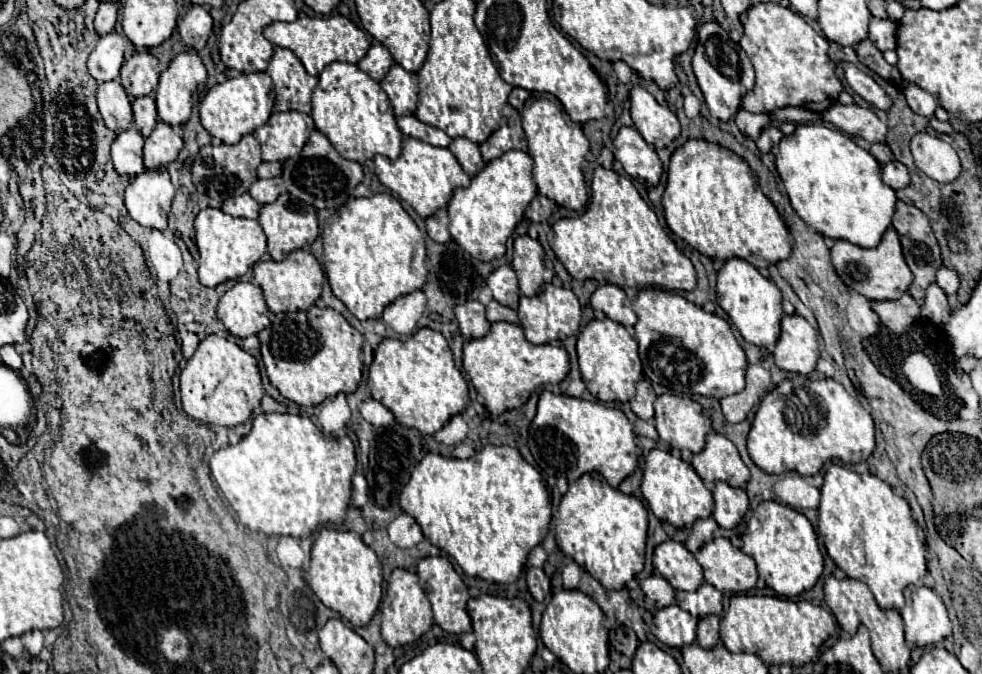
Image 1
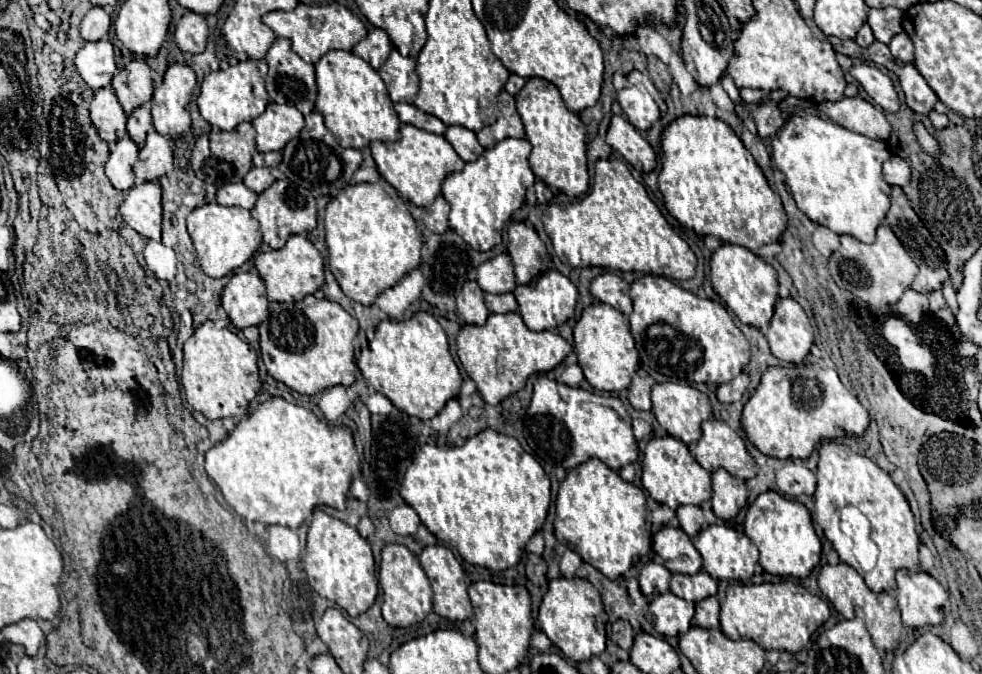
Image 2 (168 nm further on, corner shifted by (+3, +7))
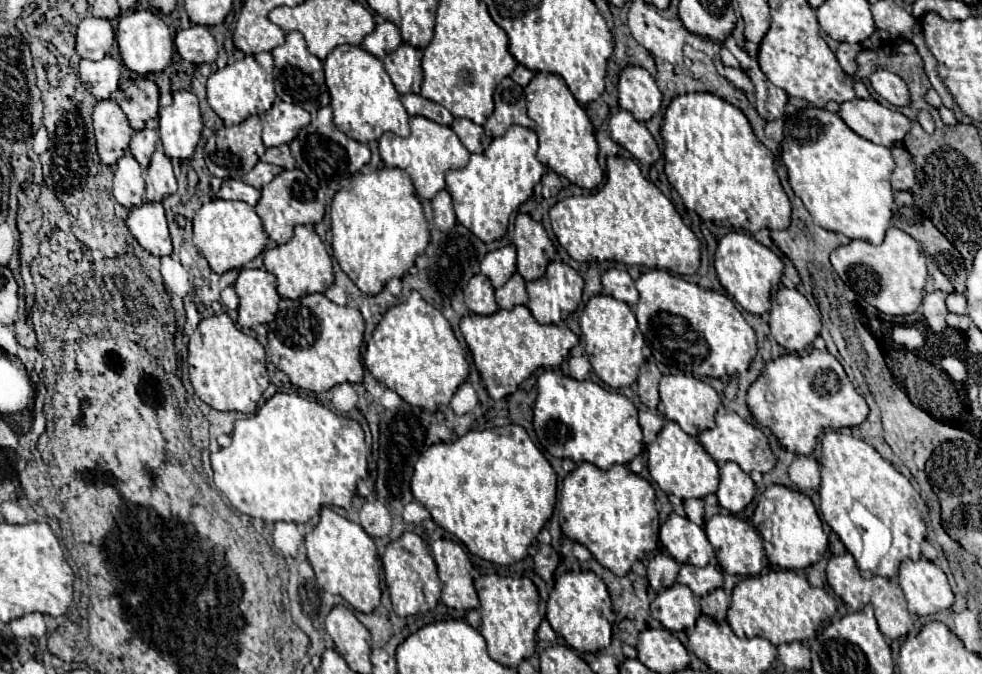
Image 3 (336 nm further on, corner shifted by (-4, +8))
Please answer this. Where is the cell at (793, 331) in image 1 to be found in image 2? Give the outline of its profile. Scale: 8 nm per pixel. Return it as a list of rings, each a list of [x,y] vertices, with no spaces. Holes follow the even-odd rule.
[[[783,298],[775,304],[775,314],[765,338],[775,358],[801,364],[813,346],[815,330],[803,308],[793,298]]]

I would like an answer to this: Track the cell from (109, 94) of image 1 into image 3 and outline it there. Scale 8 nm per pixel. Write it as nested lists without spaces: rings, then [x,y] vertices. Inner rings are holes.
[[[98,101],[92,113],[92,125],[102,165],[114,165],[120,157],[126,155],[134,133],[126,115],[114,101]]]

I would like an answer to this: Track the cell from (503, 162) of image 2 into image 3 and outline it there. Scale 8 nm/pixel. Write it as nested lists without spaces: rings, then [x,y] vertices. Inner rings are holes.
[[[512,125],[502,137],[496,137],[484,153],[470,155],[466,167],[446,173],[446,187],[452,195],[456,217],[478,239],[486,243],[500,239],[506,233],[510,215],[532,195],[534,185],[546,173],[546,167],[536,159],[536,151],[536,131]]]

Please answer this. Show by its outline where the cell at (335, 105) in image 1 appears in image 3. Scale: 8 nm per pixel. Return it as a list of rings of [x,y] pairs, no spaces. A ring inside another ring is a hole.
[[[338,45],[326,59],[326,85],[330,89],[330,107],[334,111],[334,125],[354,141],[368,143],[372,139],[380,139],[382,133],[392,131],[400,137],[410,135],[408,113],[400,101],[398,91],[390,75],[386,73],[380,59],[372,53],[366,53],[362,47],[354,45]]]

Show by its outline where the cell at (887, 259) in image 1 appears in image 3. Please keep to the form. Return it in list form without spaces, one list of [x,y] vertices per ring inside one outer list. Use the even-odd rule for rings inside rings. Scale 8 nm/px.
[[[890,227],[882,245],[868,241],[850,241],[830,253],[830,263],[840,279],[862,299],[888,315],[910,315],[922,305],[926,283],[926,255],[918,241],[898,227]]]

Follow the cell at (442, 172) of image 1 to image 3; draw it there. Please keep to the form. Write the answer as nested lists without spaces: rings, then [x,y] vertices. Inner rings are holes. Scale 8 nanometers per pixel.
[[[412,117],[410,119],[410,129],[412,133],[408,137],[400,137],[396,133],[384,133],[378,143],[380,143],[380,157],[388,167],[398,167],[404,169],[416,187],[416,193],[420,199],[432,199],[438,191],[446,187],[444,175],[448,169],[460,169],[468,163],[470,153],[458,139],[458,135],[446,127],[438,125],[426,117]]]

